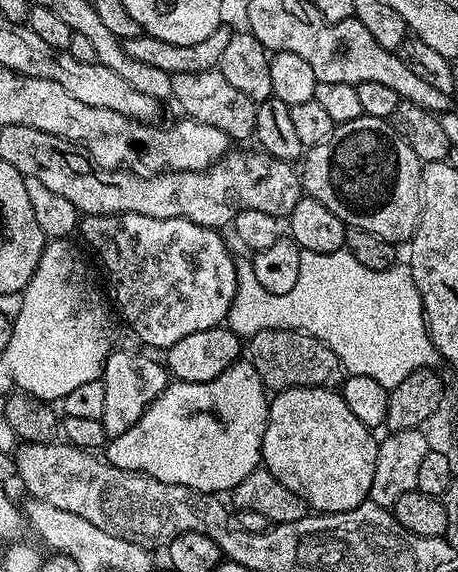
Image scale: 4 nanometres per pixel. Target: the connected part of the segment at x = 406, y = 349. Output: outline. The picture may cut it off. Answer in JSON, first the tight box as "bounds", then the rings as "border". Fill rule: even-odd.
{"bounds":[225,251,437,391],"border":[[[346,251],[337,253],[301,252],[301,271],[297,275],[297,284],[294,285],[293,291],[285,291],[285,295],[273,295],[269,291],[265,291],[265,287],[261,287],[261,283],[257,283],[257,275],[253,275],[250,260],[236,260],[235,270],[237,271],[237,291],[233,295],[233,303],[225,325],[240,339],[250,339],[253,335],[257,335],[257,331],[265,331],[266,329],[296,329],[302,333],[308,333],[316,337],[317,340],[323,341],[325,347],[329,347],[329,351],[333,351],[333,355],[337,355],[337,359],[341,359],[343,368],[348,374],[369,375],[369,379],[377,379],[377,383],[381,383],[389,391],[395,389],[401,383],[405,383],[405,379],[409,379],[409,375],[430,370],[432,368],[431,364],[437,361],[435,344],[431,341],[431,335],[427,331],[427,318],[423,311],[423,300],[417,291],[417,283],[413,279],[410,268],[406,264],[396,263],[385,271],[373,271],[369,267],[361,267],[361,263],[357,263],[357,259],[353,259],[353,255]]]}

